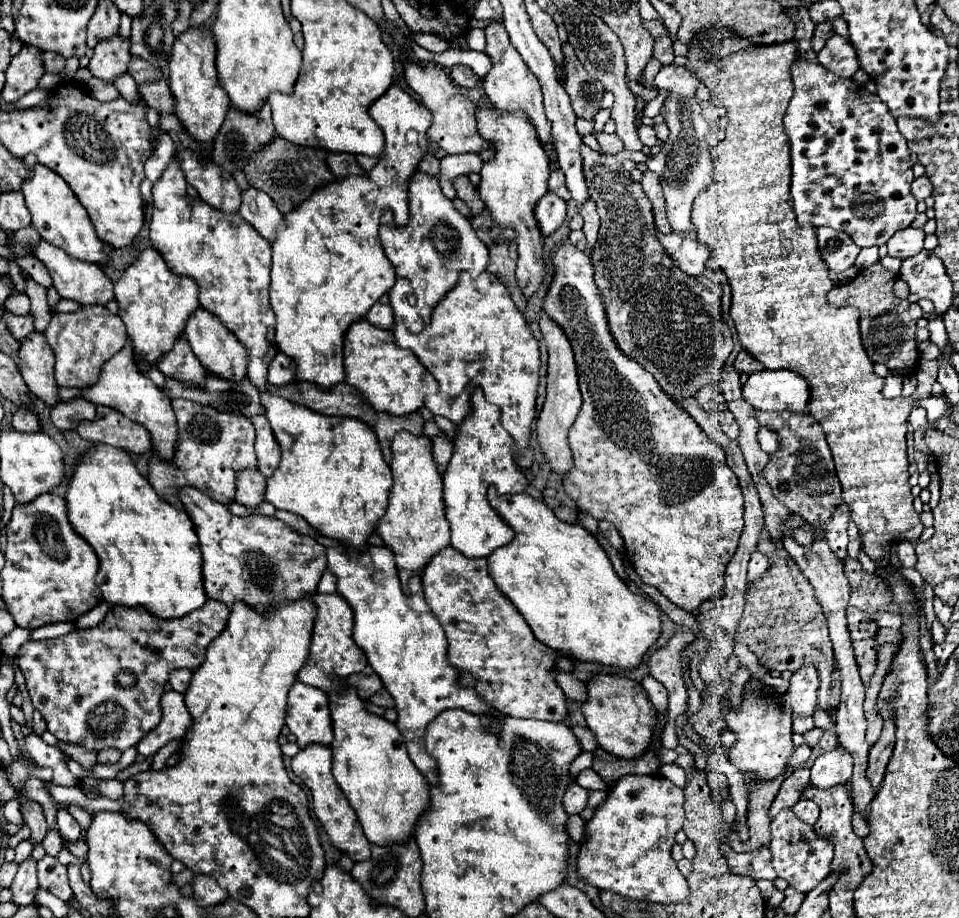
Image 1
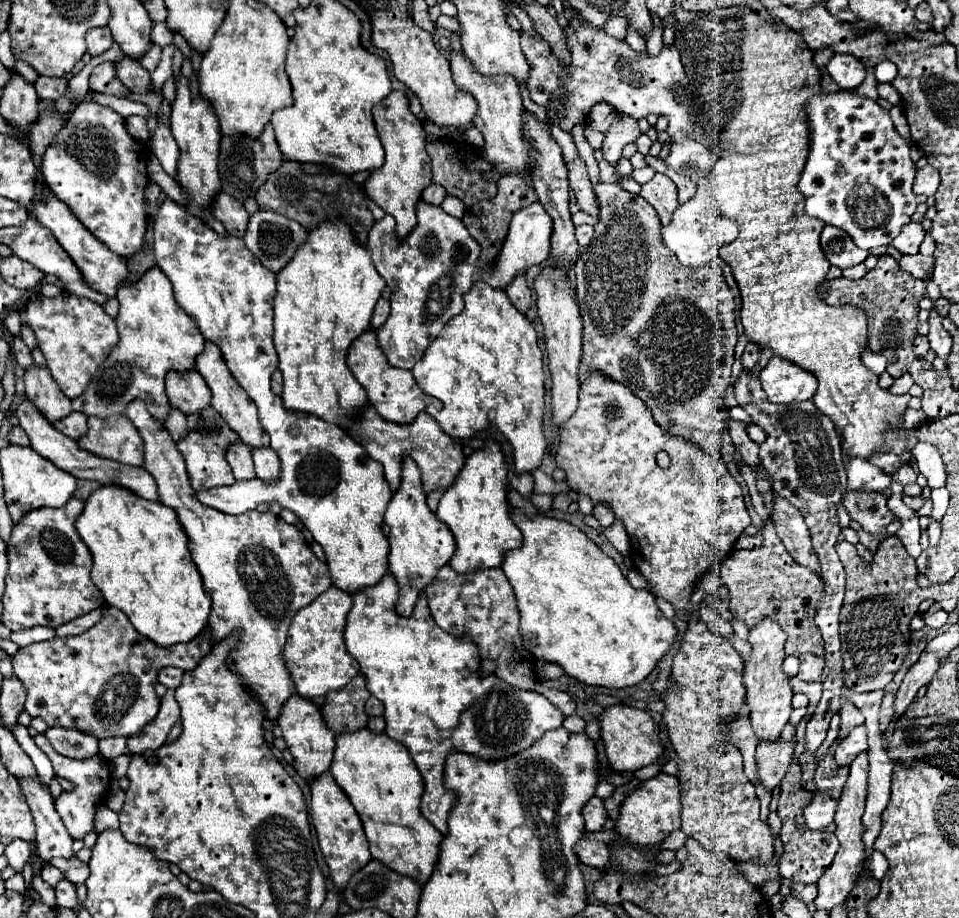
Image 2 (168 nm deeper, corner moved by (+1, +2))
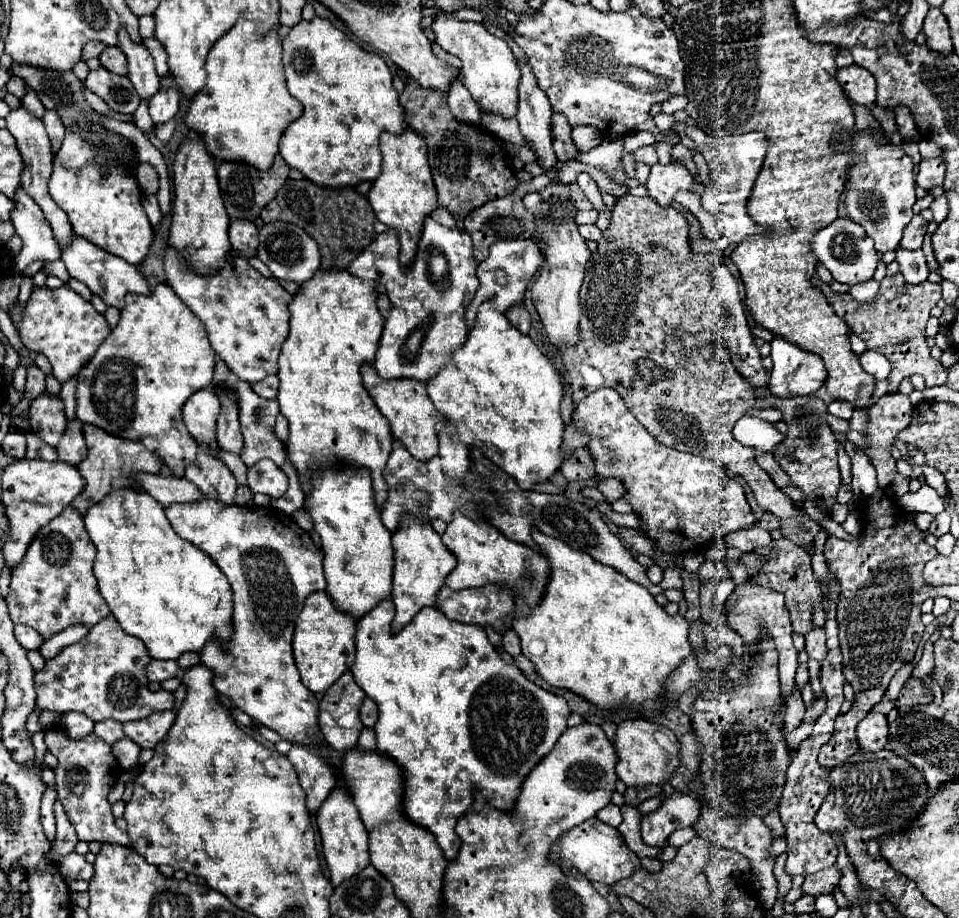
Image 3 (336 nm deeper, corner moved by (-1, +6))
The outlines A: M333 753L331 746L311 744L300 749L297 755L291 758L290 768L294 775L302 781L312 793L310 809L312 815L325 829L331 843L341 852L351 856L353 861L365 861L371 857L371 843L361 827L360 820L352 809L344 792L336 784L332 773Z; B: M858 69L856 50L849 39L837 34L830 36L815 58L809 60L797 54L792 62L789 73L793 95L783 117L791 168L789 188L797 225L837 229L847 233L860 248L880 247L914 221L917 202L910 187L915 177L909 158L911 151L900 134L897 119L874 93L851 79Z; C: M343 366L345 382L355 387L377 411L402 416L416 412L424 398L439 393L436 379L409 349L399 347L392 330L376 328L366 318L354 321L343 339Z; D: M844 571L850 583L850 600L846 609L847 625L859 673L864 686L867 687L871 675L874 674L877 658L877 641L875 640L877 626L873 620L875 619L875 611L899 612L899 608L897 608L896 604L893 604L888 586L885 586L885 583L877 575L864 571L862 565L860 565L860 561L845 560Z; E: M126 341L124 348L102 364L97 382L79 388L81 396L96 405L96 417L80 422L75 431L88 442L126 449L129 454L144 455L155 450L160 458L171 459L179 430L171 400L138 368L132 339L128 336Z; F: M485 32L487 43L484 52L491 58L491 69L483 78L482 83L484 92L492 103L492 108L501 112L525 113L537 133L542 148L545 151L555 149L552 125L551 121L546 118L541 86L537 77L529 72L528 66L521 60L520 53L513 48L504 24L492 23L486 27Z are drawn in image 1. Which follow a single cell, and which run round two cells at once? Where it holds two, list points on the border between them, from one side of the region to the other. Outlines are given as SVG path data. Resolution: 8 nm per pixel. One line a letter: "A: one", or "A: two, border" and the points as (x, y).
A: one
B: two, border (814, 58), (830, 71), (850, 78)
C: one
D: one
E: two, border (96, 406), (104, 404), (121, 412), (131, 420), (139, 422), (149, 432), (153, 449)
F: one

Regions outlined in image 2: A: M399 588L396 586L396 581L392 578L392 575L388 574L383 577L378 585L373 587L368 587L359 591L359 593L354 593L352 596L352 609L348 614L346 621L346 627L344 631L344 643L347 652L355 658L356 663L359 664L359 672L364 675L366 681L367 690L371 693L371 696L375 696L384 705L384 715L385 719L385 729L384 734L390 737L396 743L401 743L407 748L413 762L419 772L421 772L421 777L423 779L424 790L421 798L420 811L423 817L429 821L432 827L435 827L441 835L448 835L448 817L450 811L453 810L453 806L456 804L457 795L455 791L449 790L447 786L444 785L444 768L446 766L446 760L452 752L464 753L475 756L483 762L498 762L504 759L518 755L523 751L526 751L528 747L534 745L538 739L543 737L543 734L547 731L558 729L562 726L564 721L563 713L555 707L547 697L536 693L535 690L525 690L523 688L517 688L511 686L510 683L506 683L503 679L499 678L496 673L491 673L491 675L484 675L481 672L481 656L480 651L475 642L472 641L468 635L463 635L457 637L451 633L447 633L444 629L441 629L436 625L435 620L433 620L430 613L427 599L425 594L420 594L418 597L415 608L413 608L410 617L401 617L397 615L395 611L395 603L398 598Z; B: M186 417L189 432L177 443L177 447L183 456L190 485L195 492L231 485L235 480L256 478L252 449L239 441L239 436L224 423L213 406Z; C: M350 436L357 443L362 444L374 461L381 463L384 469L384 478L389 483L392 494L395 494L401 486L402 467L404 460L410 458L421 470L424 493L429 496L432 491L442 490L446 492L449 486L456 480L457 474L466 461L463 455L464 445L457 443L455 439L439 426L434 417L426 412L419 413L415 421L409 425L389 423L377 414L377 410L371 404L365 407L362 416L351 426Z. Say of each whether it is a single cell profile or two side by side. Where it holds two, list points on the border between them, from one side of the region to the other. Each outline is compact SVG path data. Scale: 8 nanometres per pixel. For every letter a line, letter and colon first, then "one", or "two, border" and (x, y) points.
A: one
B: two, border (238, 441), (233, 442), (225, 450), (226, 462), (236, 479)
C: one

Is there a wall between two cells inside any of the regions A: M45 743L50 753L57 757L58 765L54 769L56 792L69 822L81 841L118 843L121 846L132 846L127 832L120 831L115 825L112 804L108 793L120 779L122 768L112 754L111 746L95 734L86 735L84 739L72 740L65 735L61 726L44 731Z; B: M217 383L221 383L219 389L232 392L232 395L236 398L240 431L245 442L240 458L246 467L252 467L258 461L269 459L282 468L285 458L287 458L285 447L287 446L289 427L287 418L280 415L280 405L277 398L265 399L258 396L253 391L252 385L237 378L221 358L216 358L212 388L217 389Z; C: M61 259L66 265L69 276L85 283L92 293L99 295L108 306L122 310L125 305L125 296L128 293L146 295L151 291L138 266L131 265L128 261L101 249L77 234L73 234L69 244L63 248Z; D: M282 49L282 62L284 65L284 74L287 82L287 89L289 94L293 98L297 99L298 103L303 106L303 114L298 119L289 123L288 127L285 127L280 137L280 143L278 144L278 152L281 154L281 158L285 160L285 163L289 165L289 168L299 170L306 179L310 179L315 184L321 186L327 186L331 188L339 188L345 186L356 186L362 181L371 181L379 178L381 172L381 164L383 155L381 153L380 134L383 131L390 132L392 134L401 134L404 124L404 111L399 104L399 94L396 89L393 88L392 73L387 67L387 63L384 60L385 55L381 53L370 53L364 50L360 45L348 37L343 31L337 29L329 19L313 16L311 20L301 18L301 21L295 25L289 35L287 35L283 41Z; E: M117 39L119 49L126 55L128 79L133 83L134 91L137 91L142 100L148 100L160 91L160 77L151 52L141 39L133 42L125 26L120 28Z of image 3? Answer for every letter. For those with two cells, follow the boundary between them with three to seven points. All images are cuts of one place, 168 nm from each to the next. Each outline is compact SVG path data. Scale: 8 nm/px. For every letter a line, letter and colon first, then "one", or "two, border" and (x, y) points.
A: one
B: two, border (279, 413), (275, 418), (273, 430), (285, 446)
C: one
D: one
E: one

